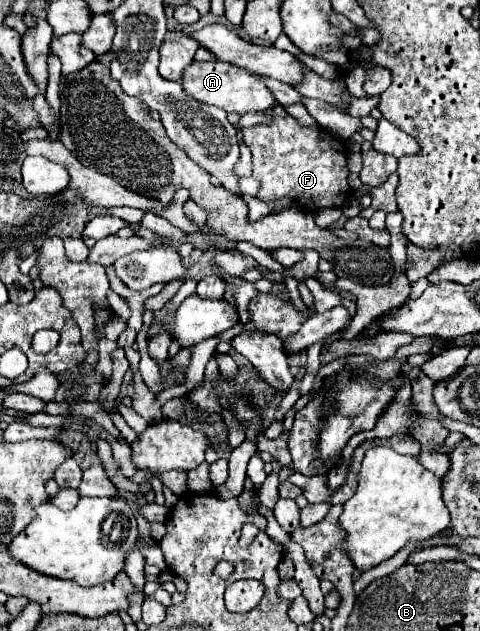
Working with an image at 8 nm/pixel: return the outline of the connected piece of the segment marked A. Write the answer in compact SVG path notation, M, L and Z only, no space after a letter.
M195 61L191 63L183 73L183 89L187 95L195 97L201 103L215 105L223 111L235 111L239 115L249 111L265 111L275 107L275 97L265 85L265 79L261 75L243 71L235 65L229 65L225 61Z

